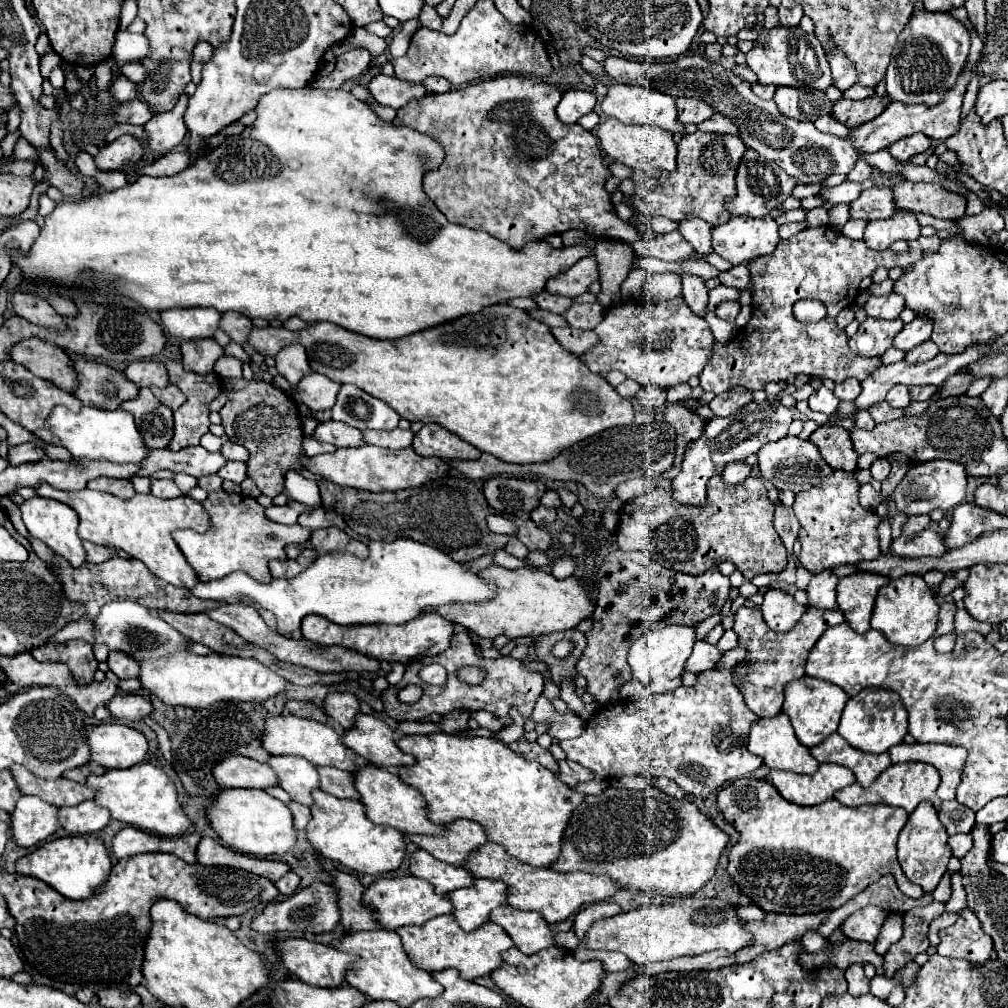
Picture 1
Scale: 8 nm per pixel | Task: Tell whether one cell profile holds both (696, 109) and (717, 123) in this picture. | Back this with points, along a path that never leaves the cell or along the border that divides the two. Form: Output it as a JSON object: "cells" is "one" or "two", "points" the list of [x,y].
{"cells":"two","points":[[698,125],[701,122],[704,122],[705,120],[709,120],[709,118],[712,118],[716,113]]}

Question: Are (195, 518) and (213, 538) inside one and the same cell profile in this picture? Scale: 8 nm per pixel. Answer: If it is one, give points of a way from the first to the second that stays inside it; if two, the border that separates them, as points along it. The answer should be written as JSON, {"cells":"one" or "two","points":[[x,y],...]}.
{"cells":"two","points":[[172,533],[176,529],[193,529],[200,533],[206,532],[209,529],[210,518],[208,512],[205,510],[205,507],[201,503]]}

